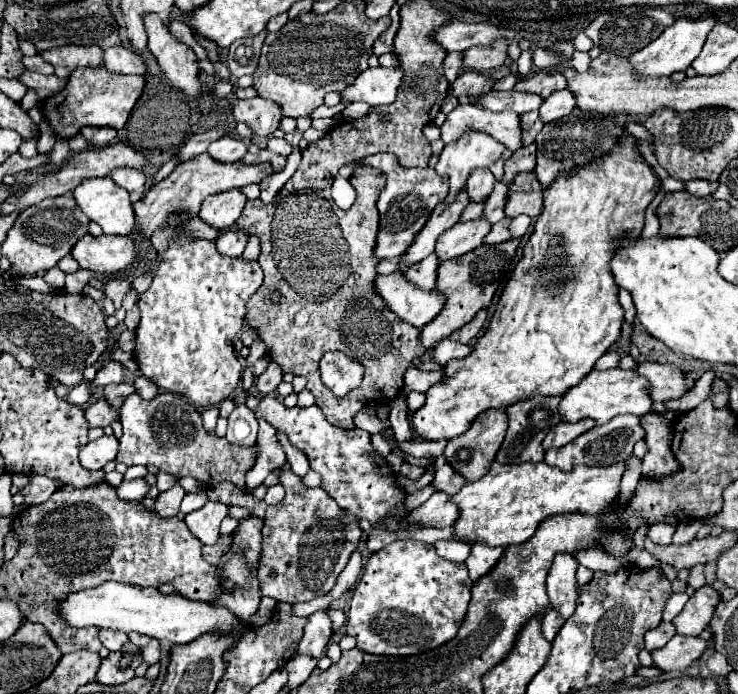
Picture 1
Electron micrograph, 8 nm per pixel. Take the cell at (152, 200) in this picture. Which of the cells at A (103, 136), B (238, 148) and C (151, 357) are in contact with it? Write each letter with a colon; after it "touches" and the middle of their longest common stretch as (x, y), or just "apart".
A: apart
B: touches (221, 161)
C: touches (166, 220)

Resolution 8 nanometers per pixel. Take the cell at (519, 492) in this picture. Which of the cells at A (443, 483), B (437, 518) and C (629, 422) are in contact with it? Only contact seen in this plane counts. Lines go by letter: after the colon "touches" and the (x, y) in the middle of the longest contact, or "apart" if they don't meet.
A: touches (459, 490)
B: touches (457, 510)
C: touches (581, 464)

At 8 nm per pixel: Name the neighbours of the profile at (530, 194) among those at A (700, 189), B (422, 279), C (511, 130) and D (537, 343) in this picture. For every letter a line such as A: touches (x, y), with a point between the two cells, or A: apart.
A: apart
B: apart
C: apart
D: touches (543, 203)

